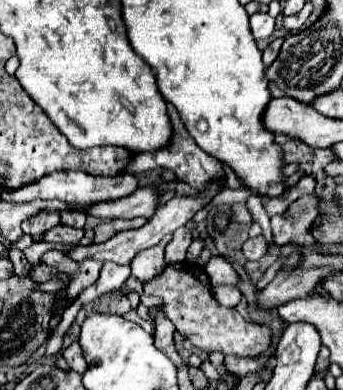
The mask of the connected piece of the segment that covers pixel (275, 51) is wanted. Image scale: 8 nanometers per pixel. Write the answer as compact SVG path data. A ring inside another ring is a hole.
M277 38L265 51L263 51L263 63L269 67L273 61L275 61L275 57L279 55L281 45L283 45L284 38Z

